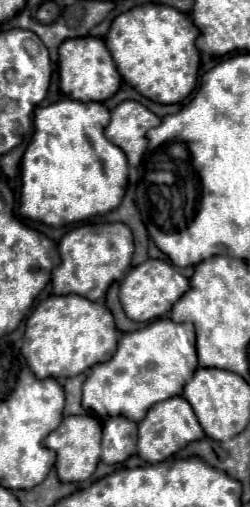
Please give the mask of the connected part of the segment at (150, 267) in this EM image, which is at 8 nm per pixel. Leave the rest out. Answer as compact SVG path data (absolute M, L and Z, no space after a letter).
M146 260L140 266L132 268L120 284L120 302L126 316L134 322L148 322L160 316L166 316L172 304L190 288L188 278L178 274L172 264L164 260Z

